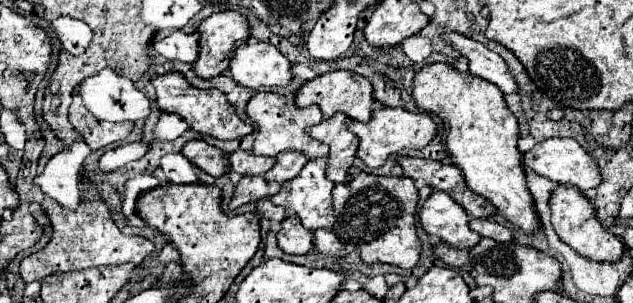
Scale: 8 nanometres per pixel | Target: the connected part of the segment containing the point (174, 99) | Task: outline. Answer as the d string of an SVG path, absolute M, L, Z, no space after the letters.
M170 72L170 74L164 74L164 76L154 76L152 78L152 86L156 88L158 108L162 112L178 114L182 120L188 122L188 126L194 132L210 134L210 136L214 136L218 140L236 140L236 138L244 138L246 134L252 132L252 126L238 118L234 106L226 100L226 94L222 94L220 90L200 90L200 88L194 88L178 72Z

